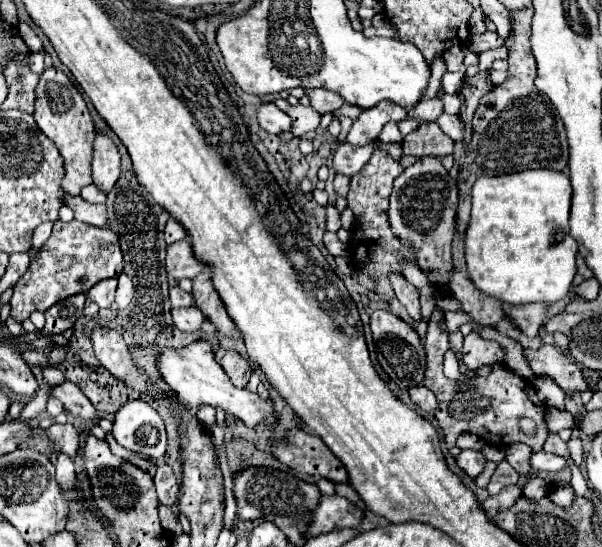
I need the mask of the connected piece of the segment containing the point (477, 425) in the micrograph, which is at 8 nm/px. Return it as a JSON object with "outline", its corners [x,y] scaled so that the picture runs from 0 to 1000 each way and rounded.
{"outline":[[[721,570],[714,589],[711,589],[711,611],[708,611],[708,654],[711,654],[711,673],[708,673],[708,691],[704,691],[704,706],[711,713],[721,717],[721,724],[728,728],[728,753],[721,757],[738,801],[741,801],[741,815],[751,819],[757,812],[757,801],[767,790],[781,790],[791,793],[797,801],[804,801],[814,812],[827,812],[827,797],[834,808],[850,808],[857,801],[857,782],[860,782],[860,768],[867,761],[884,764],[894,775],[894,790],[890,797],[874,797],[864,790],[860,782],[860,808],[877,812],[887,823],[900,823],[907,797],[910,797],[910,782],[904,771],[904,742],[900,735],[890,728],[887,706],[877,695],[867,695],[864,687],[850,684],[847,676],[841,676],[834,665],[817,665],[817,680],[804,691],[787,691],[787,695],[774,695],[774,698],[751,698],[734,684],[734,654],[744,640],[744,611],[731,603],[728,585],[731,578],[738,578],[738,570]]]}

